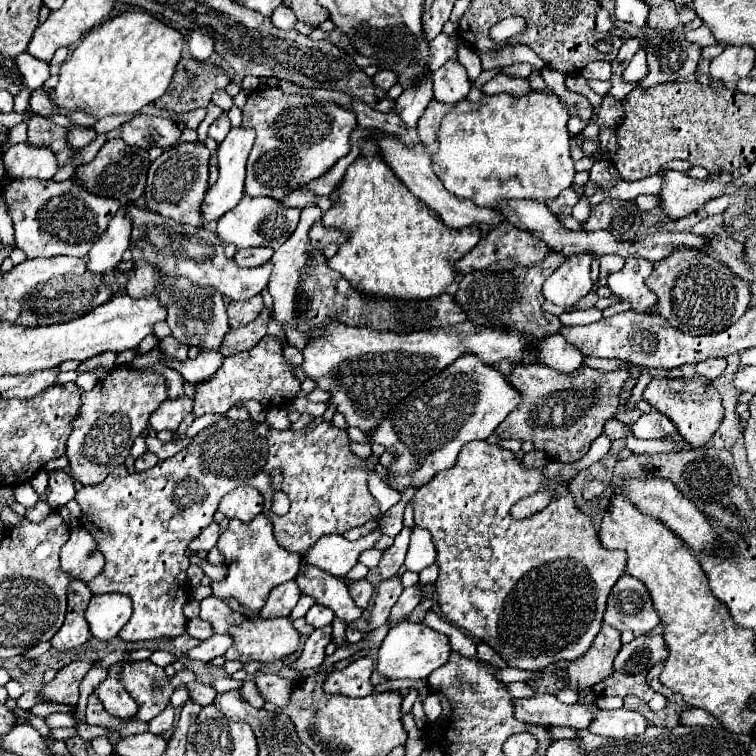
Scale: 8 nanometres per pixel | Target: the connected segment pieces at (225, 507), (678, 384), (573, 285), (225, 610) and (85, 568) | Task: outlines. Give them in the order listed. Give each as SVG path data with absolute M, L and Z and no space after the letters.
M237 487L227 497L221 499L219 511L227 519L239 519L243 523L253 521L255 515L263 511L263 497L253 487Z
M653 379L643 391L643 399L667 415L677 425L683 439L691 443L691 447L703 447L723 419L721 395L705 379Z
M575 253L567 263L557 267L553 275L543 285L543 295L547 301L559 307L571 307L583 299L591 289L591 253Z
M207 597L201 601L201 613L199 617L203 621L209 621L215 633L227 633L229 625L239 625L243 619L247 619L241 613L231 611L219 597Z
M83 527L71 529L69 541L61 549L61 569L83 583L89 583L97 573L101 573L103 565L103 555L93 537Z

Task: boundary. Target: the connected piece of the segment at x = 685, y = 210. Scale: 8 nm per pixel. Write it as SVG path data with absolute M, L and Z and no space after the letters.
M667 171L663 187L659 191L659 205L669 219L681 219L697 211L705 201L735 191L735 185L727 185L719 179L691 179L687 173Z

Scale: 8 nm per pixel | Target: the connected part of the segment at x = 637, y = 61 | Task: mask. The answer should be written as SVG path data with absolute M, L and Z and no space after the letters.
M643 48L638 50L635 57L633 57L633 61L629 63L629 67L623 73L625 81L641 81L643 77L647 77L649 67L647 67L646 55L647 53Z

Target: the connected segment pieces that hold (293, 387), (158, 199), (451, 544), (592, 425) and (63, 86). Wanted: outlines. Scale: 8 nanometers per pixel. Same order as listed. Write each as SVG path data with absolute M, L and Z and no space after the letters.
M265 335L253 349L225 357L223 365L217 369L217 373L195 385L195 407L193 415L205 415L205 413L227 413L231 407L235 407L241 401L255 399L263 407L279 407L289 403L297 397L301 391L301 381L295 377L295 373L287 367L283 361L283 339L275 335Z
M181 143L177 147L165 149L153 163L147 173L147 187L145 187L145 201L147 209L155 211L163 217L169 217L183 225L201 225L201 199L207 193L207 177L209 177L209 157L211 151L201 143Z
M473 441L461 449L453 469L435 475L433 481L423 485L411 499L415 525L431 533L437 549L441 571L435 585L445 619L493 647L509 667L529 671L585 655L601 629L611 587L625 573L627 561L625 551L609 551L599 543L595 527L589 517L575 507L567 487L557 487L559 495L533 517L523 521L513 519L509 515L513 503L533 495L543 483L541 469L525 469L513 451L487 441Z
M519 363L505 375L509 385L519 391L521 403L513 409L505 421L497 427L495 435L501 439L531 441L535 449L543 451L549 459L561 463L573 463L581 459L591 443L603 433L607 419L615 417L619 409L619 393L629 377L629 371L597 371L583 367L571 375L563 375L545 365Z
M145 11L119 13L93 27L61 65L59 83L53 89L55 105L71 111L83 109L97 119L115 113L137 113L167 91L183 43L185 39L177 29Z

